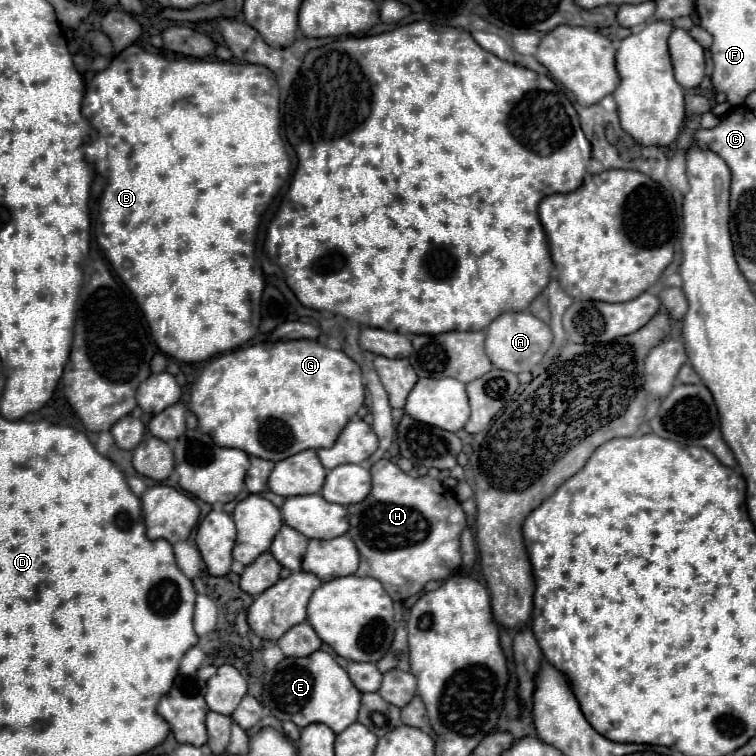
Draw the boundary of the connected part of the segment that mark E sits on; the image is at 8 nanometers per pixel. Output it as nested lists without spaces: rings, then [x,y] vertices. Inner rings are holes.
[[[313,652],[305,658],[285,658],[277,668],[265,672],[263,702],[279,720],[291,720],[305,728],[307,724],[327,724],[335,734],[357,722],[361,692],[351,684],[345,668],[329,652]]]

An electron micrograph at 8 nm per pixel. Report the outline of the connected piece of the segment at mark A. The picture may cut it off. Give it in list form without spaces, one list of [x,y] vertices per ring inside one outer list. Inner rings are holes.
[[[527,310],[503,312],[487,326],[487,344],[485,344],[487,356],[491,356],[491,362],[497,368],[503,368],[507,372],[519,374],[525,370],[533,370],[541,362],[545,352],[551,348],[551,344],[553,344],[551,328]]]

